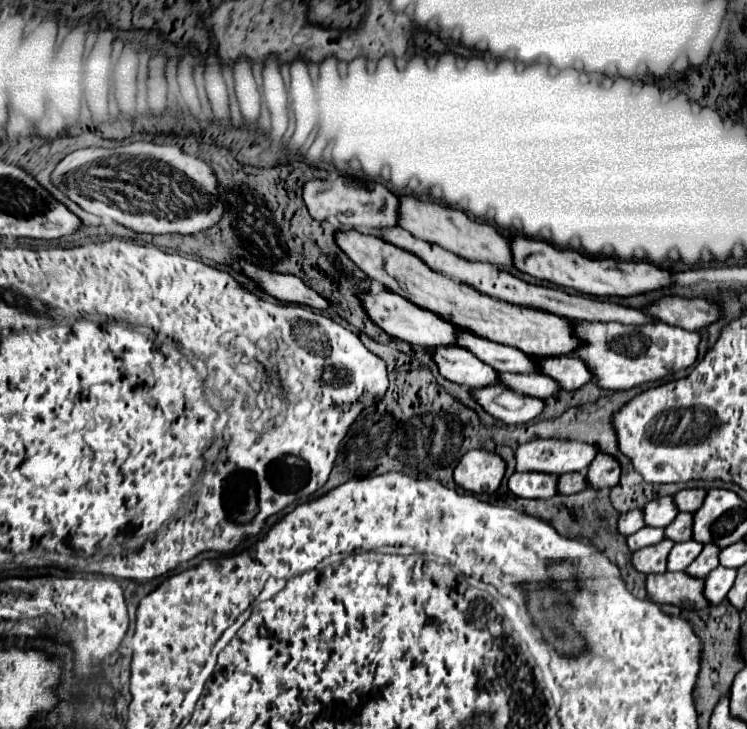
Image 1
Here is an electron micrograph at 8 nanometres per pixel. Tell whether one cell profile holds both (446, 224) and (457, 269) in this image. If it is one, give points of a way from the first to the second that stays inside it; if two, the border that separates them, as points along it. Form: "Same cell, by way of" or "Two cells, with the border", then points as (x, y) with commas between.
Two cells, with the border (431, 242), (438, 244), (439, 247), (446, 248), (451, 253), (454, 252), (455, 255), (461, 256), (463, 259), (476, 262)

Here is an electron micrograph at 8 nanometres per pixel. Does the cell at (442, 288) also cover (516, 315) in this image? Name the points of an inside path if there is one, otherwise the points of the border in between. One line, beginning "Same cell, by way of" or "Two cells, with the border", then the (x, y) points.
Same cell, by way of (480, 307)

